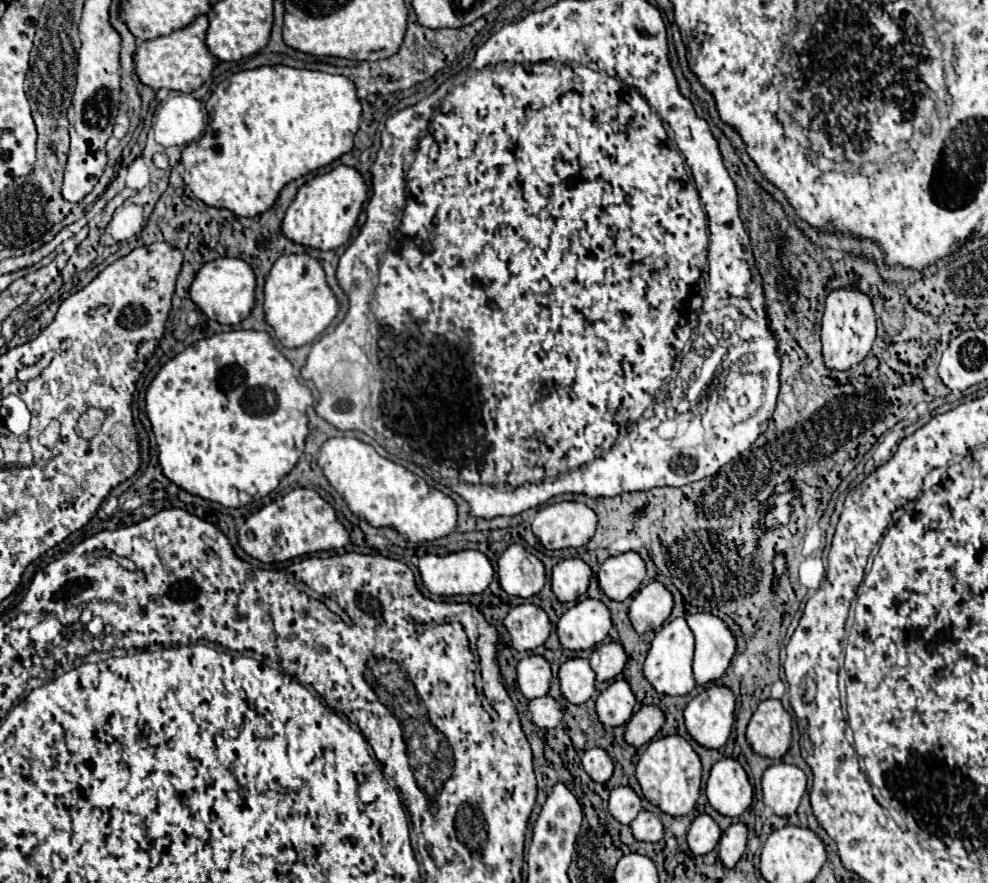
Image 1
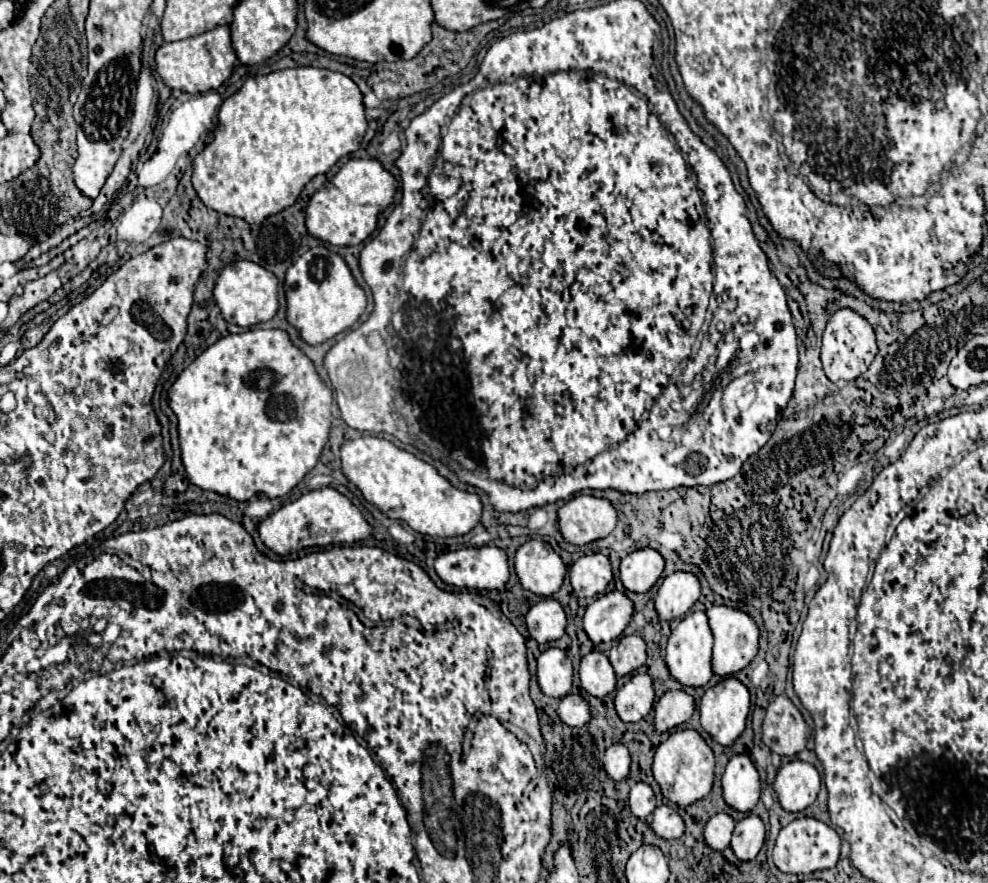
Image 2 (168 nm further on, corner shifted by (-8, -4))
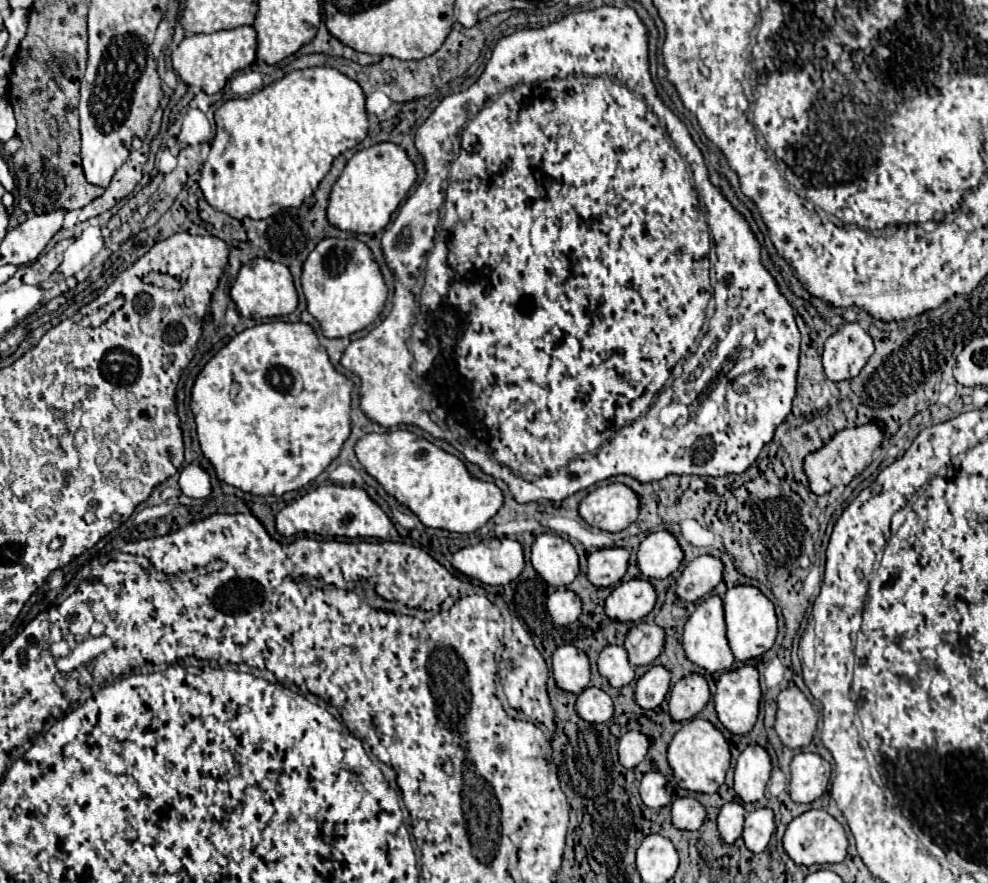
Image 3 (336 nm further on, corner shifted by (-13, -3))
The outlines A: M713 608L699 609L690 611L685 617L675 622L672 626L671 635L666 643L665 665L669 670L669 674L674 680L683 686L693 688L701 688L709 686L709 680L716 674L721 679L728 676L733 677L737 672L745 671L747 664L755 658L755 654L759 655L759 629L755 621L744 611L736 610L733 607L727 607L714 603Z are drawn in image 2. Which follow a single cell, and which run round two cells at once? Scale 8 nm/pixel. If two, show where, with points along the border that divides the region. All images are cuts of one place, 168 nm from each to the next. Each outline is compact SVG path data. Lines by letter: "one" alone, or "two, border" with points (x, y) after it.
A: two, border (705, 609), (708, 628), (713, 638), (711, 648), (711, 671), (713, 675)

